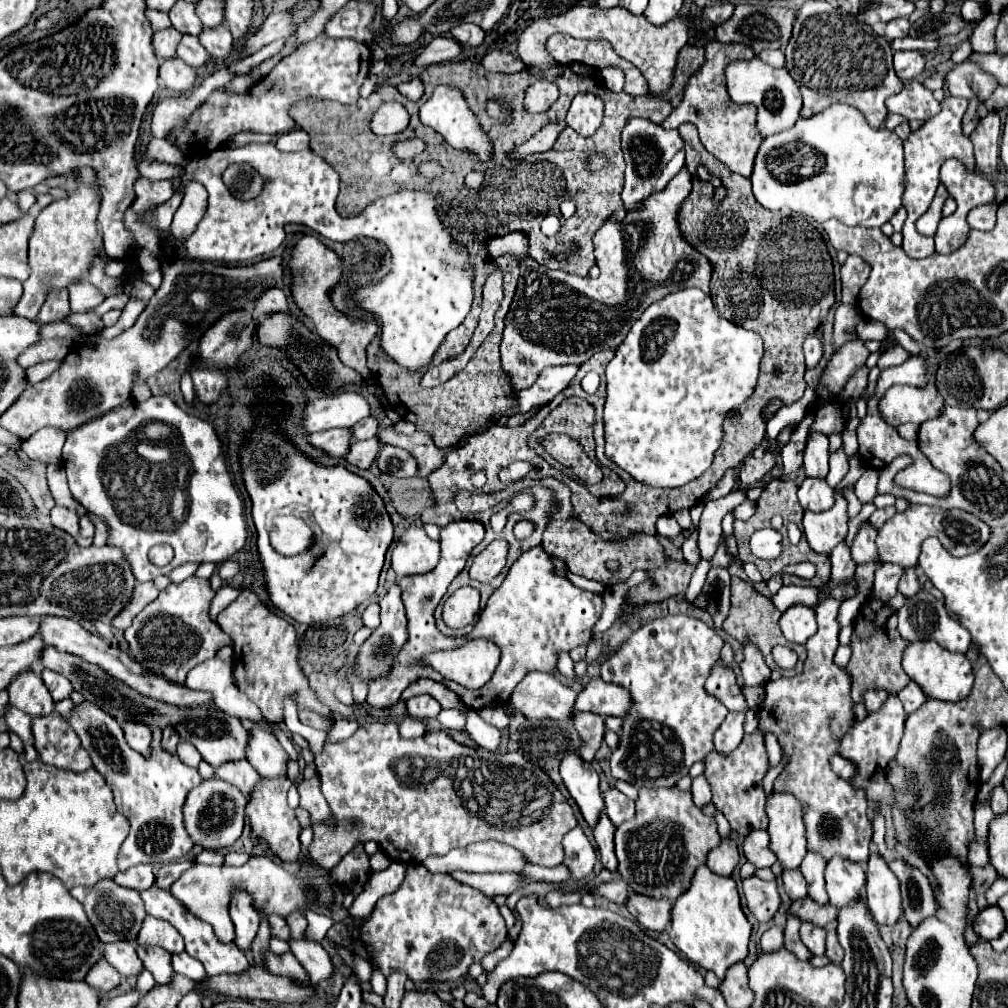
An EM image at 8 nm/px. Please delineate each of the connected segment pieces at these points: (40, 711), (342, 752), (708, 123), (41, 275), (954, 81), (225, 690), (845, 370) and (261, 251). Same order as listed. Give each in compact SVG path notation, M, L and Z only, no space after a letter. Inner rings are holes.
M27 671L19 675L9 687L9 703L29 717L45 717L53 713L53 699L43 685L43 681L33 673Z
M389 721L389 723L365 723L361 725L349 739L343 739L343 741L337 741L337 743L327 743L325 749L321 751L321 755L315 757L315 765L317 765L317 773L319 773L319 779L323 783L323 795L335 815L335 819L339 821L337 827L325 827L325 825L313 825L313 843L309 845L309 859L315 859L315 863L319 863L319 867L335 867L335 863L339 863L339 859L351 851L359 841L361 843L367 843L367 841L377 841L379 847L383 849L383 853L391 859L391 861L399 861L399 863L421 863L423 859L427 859L429 855L445 855L447 851L451 849L457 849L457 847L467 847L471 843L477 843L477 841L499 841L499 843L505 843L505 845L511 845L519 851L523 851L523 855L527 855L527 861L533 863L533 865L543 865L543 867L555 867L563 861L563 837L565 833L569 833L573 827L577 827L577 819L573 815L573 809L571 805L565 801L565 797L561 795L561 791L553 785L553 781L547 777L547 773L539 767L535 767L533 763L529 763L521 753L491 753L491 751L485 751L485 749L473 749L473 747L467 747L467 745L461 745L457 743L449 733L445 731L427 731L423 737L417 737L417 739L403 739L399 735L399 725L395 721ZM477 797L483 797L485 803L483 805L477 805ZM349 819L359 819L359 825L357 827L351 827L349 825Z
M719 41L707 43L707 53L705 53L705 63L701 65L699 71L695 71L685 87L683 93L683 105L675 107L673 113L661 123L665 129L677 129L683 123L693 123L699 129L701 143L705 149L717 157L721 163L725 163L733 173L751 175L753 169L753 159L757 155L757 149L763 141L755 127L755 115L757 109L753 105L735 105L729 101L727 89L725 89L725 75L723 69L727 63L737 61L737 59L751 59L755 53L751 47L745 45L723 45Z
M85 167L79 171L75 179L79 189L69 193L67 199L53 201L45 207L35 219L35 231L29 239L29 267L31 275L23 283L23 297L15 307L15 315L35 321L41 305L53 289L69 287L71 283L79 283L85 279L87 271L93 265L93 257L99 253L99 233L97 233L97 211L99 211L99 195L95 185L95 171Z
M971 61L953 67L945 77L945 89L949 91L949 95L965 99L979 97L985 101L995 91L997 85L999 83L993 75L987 75L987 71L983 71L979 65Z
M219 657L207 659L195 669L189 671L187 683L189 689L205 691L213 697L213 703L227 715L255 719L265 731L271 731L271 725L261 717L261 711L243 695L235 683L231 661L223 661Z
M853 341L853 343L845 343L841 349L835 351L835 355L831 357L827 371L821 377L821 385L827 385L835 395L839 395L839 391L843 389L843 385L847 383L849 375L867 361L869 351L865 347L863 341Z
M249 143L243 147L229 147L229 149L217 149L211 155L203 157L201 161L191 161L185 167L183 185L189 181L199 181L205 185L209 193L209 203L203 219L199 221L195 233L185 241L185 249L191 259L201 261L217 261L217 263L243 263L253 261L259 257L271 255L283 243L286 234L284 227L287 223L306 225L310 229L333 241L357 241L361 237L373 237L377 241L383 241L387 251L391 251L391 271L381 277L377 283L361 285L355 291L351 291L351 307L363 309L373 319L379 321L381 327L381 349L389 359L393 359L403 371L425 371L429 363L433 361L433 355L437 353L439 345L447 337L449 331L459 327L463 319L467 317L473 301L473 267L469 263L469 253L465 247L461 247L451 233L443 227L437 211L439 203L431 193L425 191L397 191L393 195L381 197L373 203L369 203L361 215L352 218L343 218L335 211L335 199L339 193L339 175L337 171L323 161L319 155L315 155L311 149L299 151L299 153L281 153L275 149L273 143ZM229 163L249 163L257 173L267 177L265 189L257 199L251 201L237 201L227 187L221 181L221 173Z

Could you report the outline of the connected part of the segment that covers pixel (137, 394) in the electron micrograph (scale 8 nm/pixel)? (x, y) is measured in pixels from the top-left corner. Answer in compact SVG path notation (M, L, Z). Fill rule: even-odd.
M137 375L134 377L133 396L136 402L145 401L152 396L152 393L146 382Z

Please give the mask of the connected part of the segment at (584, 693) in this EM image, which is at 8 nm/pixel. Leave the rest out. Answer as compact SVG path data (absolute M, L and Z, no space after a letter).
M593 677L577 695L575 709L597 715L625 717L631 707L631 695L613 683L605 683L601 677Z

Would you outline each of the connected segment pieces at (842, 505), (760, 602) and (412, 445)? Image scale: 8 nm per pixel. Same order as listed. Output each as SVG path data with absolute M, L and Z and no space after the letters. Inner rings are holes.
M835 495L835 505L823 513L805 511L803 531L813 551L831 553L835 545L839 545L847 537L847 499L843 495Z
M732 577L729 617L723 621L723 629L739 643L751 641L753 645L757 645L759 651L763 653L769 669L777 669L777 665L771 657L773 645L777 645L777 643L787 645L787 641L783 639L783 633L779 629L779 617L781 617L781 613L771 605L771 601L767 597L763 597L747 581L741 581L739 577ZM755 597L757 597L757 601L755 601Z
M391 425L387 429L381 429L377 437L381 439L383 445L393 445L393 447L401 447L409 451L411 457L415 457L417 461L417 471L421 477L427 477L431 471L441 467L445 461L447 449L435 447L431 437L423 431L415 431L413 435L403 435L403 433L397 433Z

